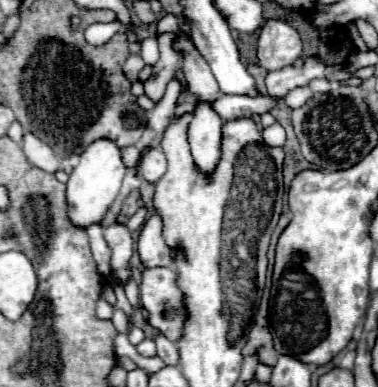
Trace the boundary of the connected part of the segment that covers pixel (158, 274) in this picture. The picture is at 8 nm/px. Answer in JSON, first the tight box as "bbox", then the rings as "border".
{"bbox":[140,266,186,342],"border":[[[172,266],[142,270],[140,304],[150,312],[150,324],[156,330],[172,342],[180,340],[186,308],[182,304],[182,292],[176,286],[176,270]]]}

